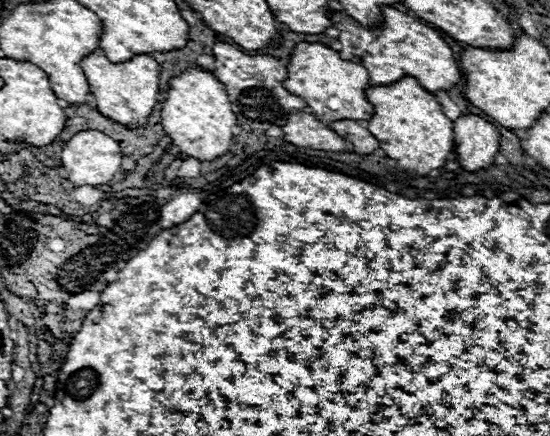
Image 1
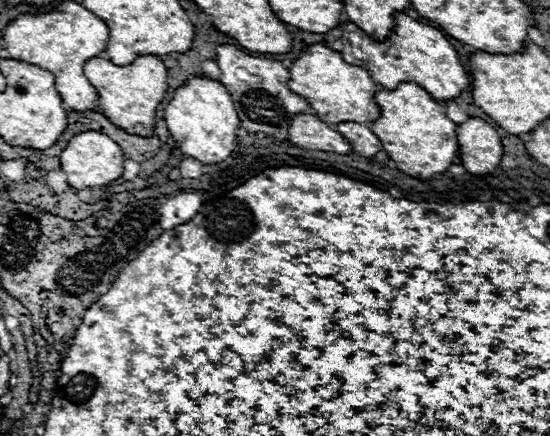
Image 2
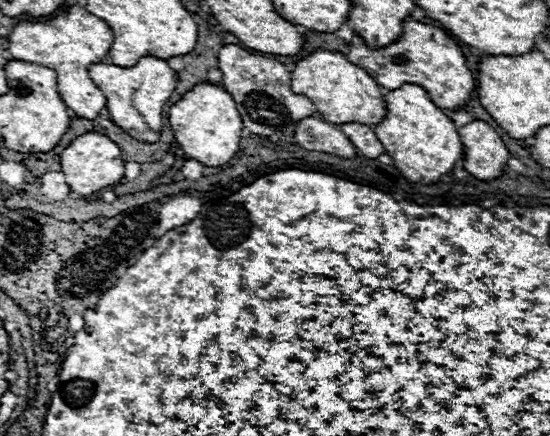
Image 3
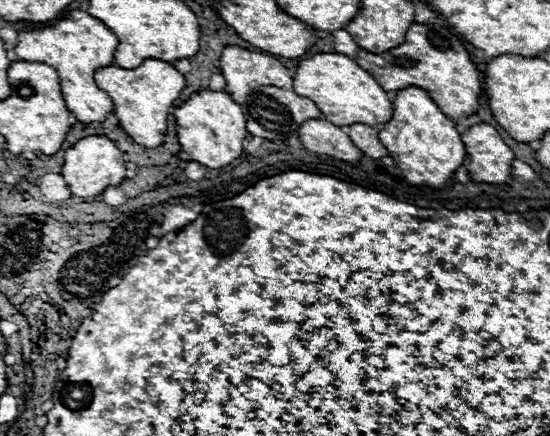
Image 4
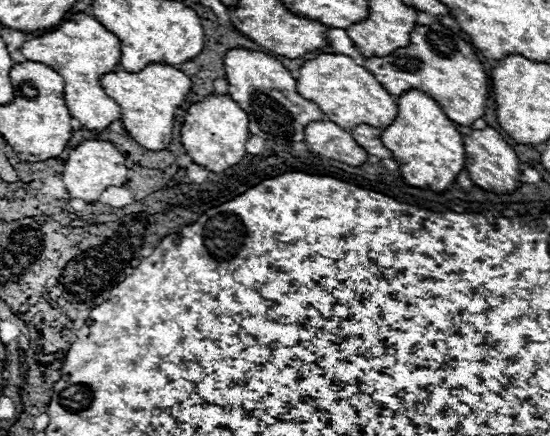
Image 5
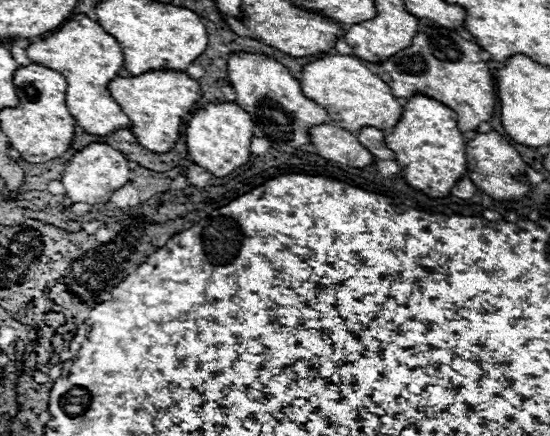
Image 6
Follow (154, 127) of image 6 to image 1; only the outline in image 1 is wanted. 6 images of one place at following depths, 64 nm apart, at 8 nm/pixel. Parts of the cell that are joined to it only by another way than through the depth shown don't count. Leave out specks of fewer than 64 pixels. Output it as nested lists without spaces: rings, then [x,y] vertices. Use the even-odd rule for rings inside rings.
[[[88,54],[80,62],[86,80],[90,84],[90,94],[94,96],[98,112],[126,124],[128,128],[144,128],[154,104],[158,102],[160,90],[160,64],[150,54],[138,54],[130,62],[112,64],[102,54]]]

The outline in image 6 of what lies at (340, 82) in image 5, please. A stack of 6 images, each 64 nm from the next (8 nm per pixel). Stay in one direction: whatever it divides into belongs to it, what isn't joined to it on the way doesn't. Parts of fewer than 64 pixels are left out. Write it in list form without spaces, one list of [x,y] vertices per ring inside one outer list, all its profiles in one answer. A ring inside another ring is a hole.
[[[324,56],[316,62],[310,62],[302,68],[300,88],[306,98],[314,100],[330,114],[332,122],[348,132],[358,132],[366,124],[374,124],[374,128],[382,128],[384,132],[392,130],[402,114],[402,104],[392,96],[390,86],[372,74],[358,58],[354,56]]]

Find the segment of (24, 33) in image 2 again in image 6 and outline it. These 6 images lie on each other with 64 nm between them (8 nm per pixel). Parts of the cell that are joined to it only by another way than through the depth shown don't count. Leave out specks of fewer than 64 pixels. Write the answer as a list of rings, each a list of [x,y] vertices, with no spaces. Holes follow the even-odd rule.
[[[76,14],[52,36],[38,40],[26,48],[26,54],[32,62],[38,62],[50,70],[66,76],[66,100],[68,110],[74,116],[76,124],[94,136],[108,136],[118,128],[132,128],[128,116],[110,96],[108,84],[124,72],[124,54],[114,36],[106,34],[102,26],[90,20],[86,14]]]

